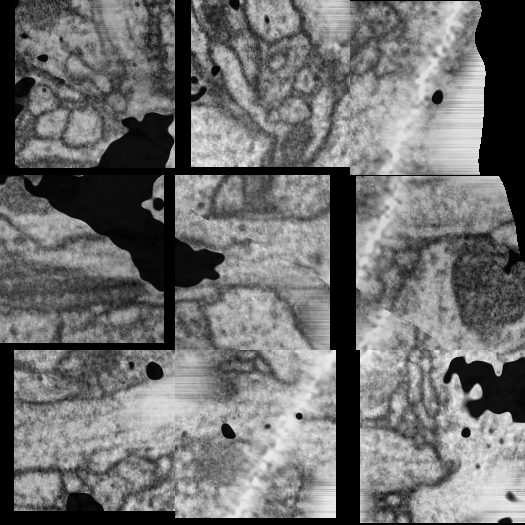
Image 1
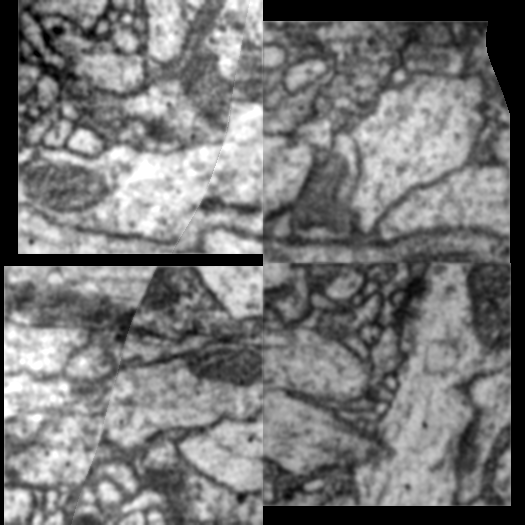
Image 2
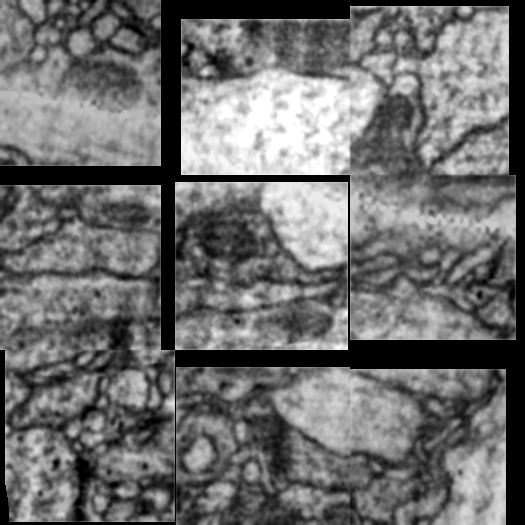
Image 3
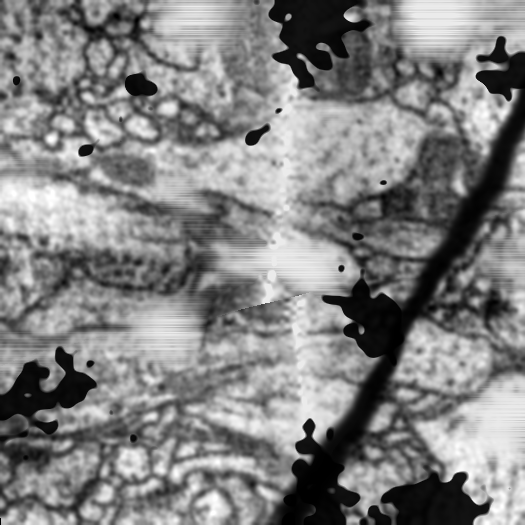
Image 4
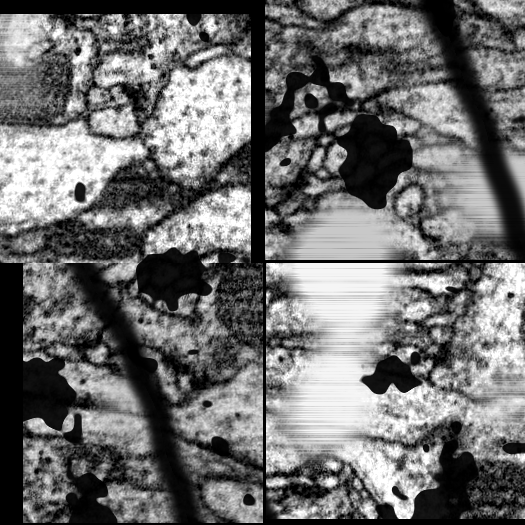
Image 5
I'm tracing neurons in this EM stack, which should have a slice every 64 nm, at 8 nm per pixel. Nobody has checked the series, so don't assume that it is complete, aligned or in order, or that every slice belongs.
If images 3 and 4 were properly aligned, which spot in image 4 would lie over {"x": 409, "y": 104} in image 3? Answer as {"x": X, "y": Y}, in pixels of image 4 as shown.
{"x": 447, "y": 139}

